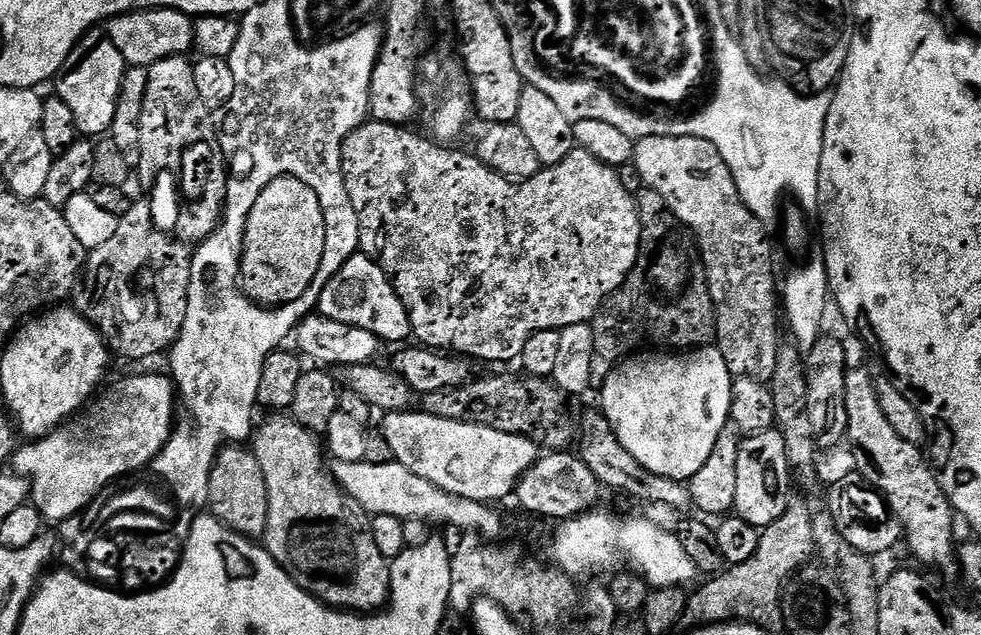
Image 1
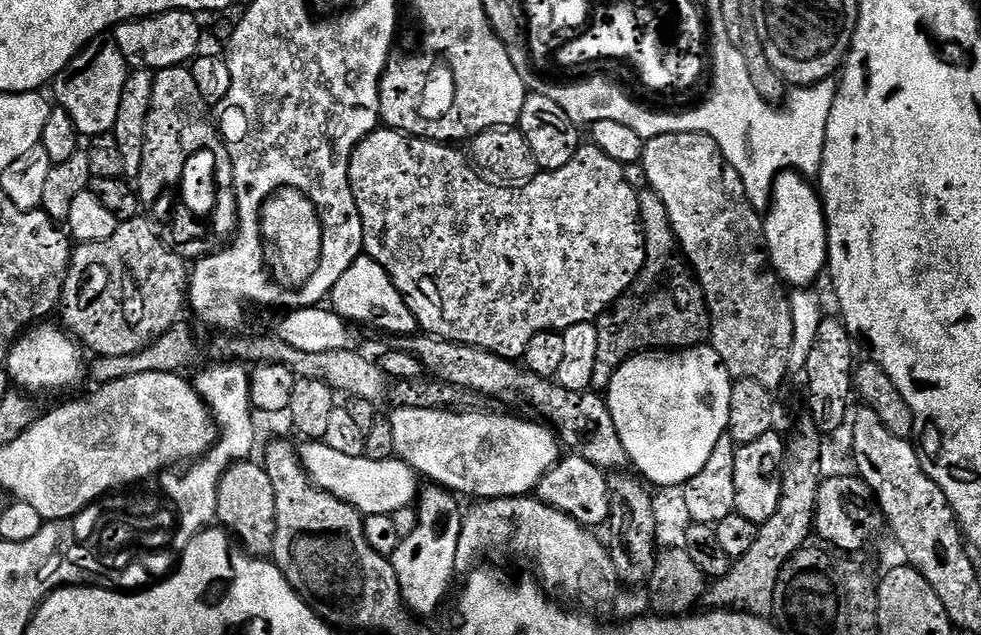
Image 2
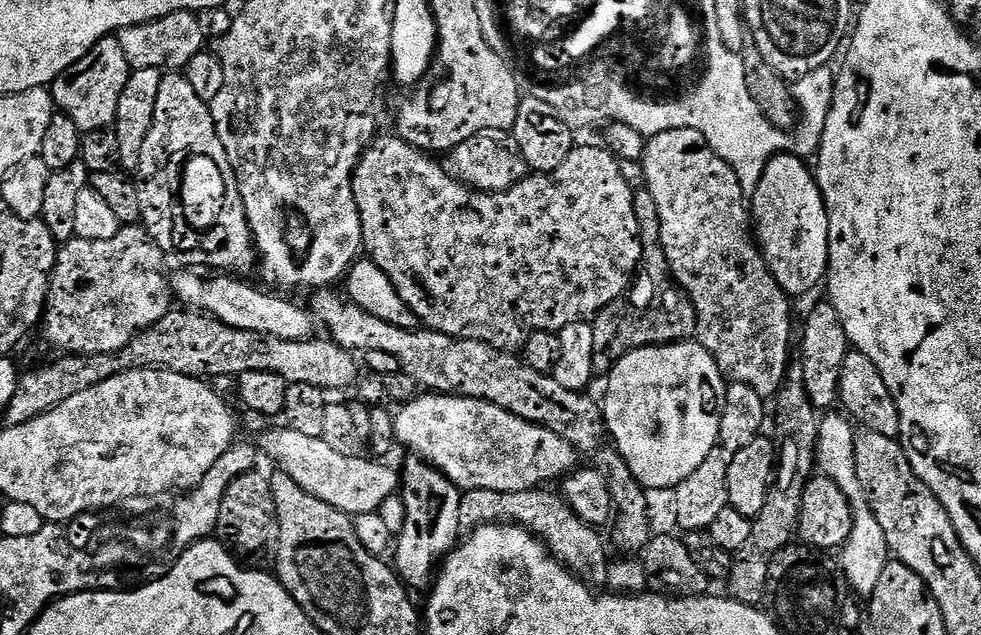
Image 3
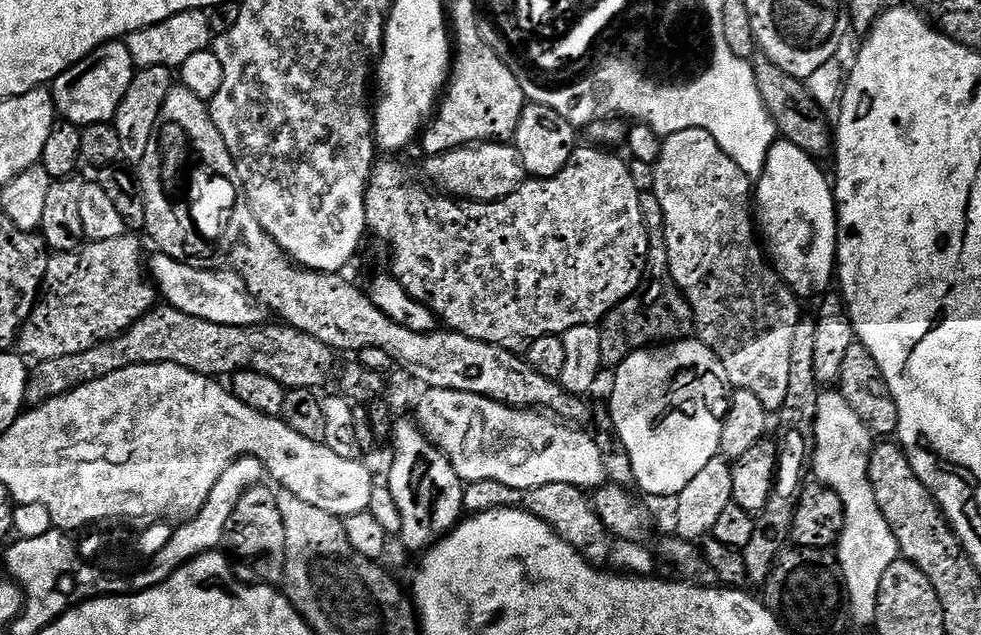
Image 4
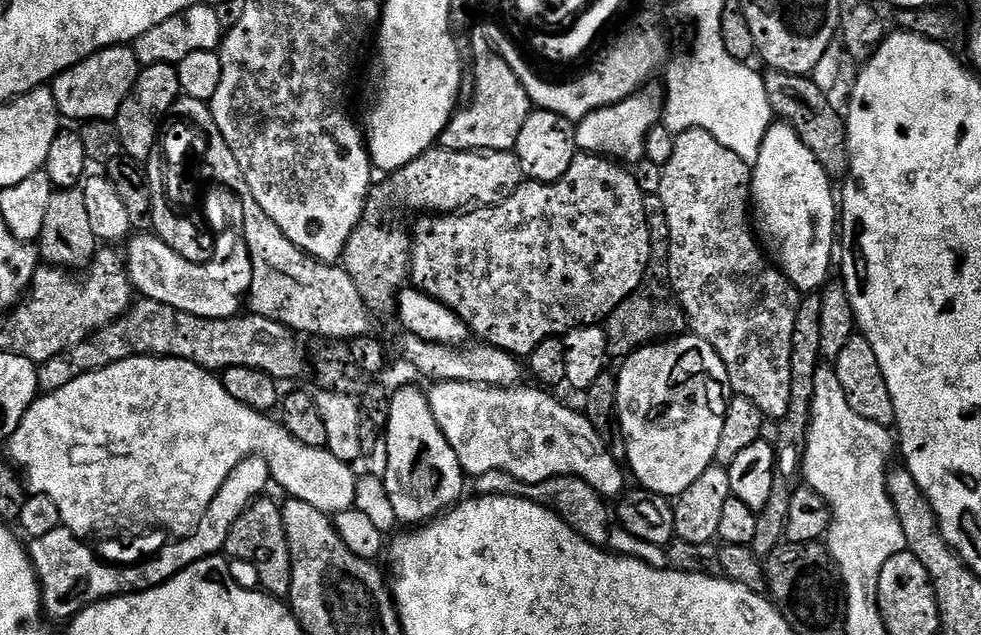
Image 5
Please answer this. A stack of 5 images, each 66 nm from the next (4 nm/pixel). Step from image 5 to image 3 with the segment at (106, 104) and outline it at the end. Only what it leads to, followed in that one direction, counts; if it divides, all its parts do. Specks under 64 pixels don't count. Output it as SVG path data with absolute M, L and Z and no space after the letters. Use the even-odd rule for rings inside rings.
M115 35L106 36L99 40L97 44L84 55L70 70L58 77L50 86L53 100L59 111L66 113L70 118L74 118L74 126L80 128L81 133L98 131L103 128L112 128L116 123L118 114L118 101L122 99L122 90L126 90L126 82L130 75L130 69L126 62L126 54L122 54L122 46Z

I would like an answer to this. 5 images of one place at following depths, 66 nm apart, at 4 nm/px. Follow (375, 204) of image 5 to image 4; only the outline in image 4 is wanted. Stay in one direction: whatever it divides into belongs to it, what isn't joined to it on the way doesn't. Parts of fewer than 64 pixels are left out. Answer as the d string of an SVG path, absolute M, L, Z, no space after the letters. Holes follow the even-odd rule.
M485 142L455 148L437 156L428 156L425 161L424 172L429 176L427 179L441 193L462 200L478 200L481 204L504 200L521 188L526 179L522 158L516 147L508 142Z

